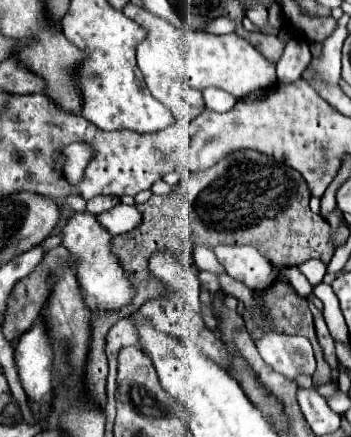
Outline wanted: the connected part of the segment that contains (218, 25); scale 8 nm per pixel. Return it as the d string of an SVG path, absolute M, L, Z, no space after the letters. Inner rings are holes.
M216 18L214 22L210 22L206 26L206 32L212 32L212 34L228 34L228 32L232 32L232 28L234 28L234 24L228 18Z

